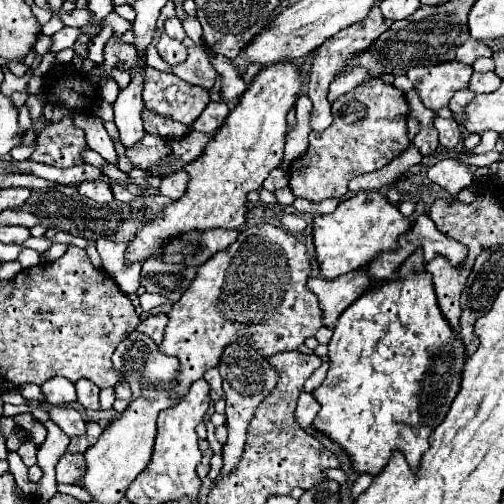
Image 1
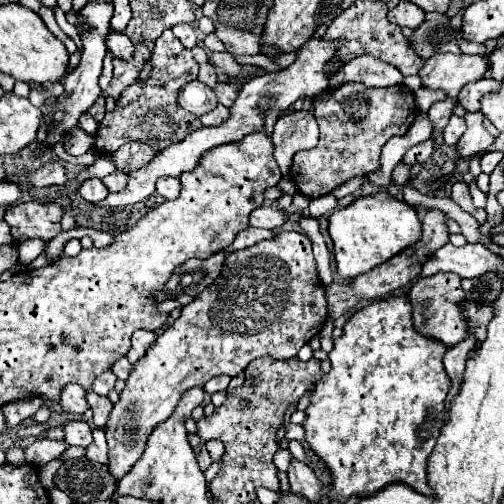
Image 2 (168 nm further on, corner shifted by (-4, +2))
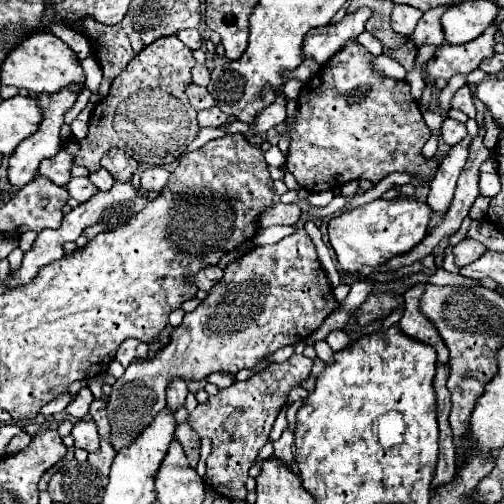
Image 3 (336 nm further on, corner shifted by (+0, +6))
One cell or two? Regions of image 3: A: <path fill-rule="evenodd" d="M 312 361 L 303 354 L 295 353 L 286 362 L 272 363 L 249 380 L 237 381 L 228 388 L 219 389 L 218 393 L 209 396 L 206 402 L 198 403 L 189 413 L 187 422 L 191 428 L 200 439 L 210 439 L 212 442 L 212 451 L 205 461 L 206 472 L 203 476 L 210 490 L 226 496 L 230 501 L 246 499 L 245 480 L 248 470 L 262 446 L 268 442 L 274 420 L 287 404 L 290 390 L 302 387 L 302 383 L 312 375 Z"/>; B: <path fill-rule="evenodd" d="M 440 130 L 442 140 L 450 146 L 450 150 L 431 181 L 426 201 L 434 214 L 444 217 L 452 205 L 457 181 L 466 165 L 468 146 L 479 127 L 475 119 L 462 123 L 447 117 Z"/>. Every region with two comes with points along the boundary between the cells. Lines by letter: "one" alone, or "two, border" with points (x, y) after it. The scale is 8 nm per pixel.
A: one
B: two, border (466, 123), (465, 136), (450, 147)

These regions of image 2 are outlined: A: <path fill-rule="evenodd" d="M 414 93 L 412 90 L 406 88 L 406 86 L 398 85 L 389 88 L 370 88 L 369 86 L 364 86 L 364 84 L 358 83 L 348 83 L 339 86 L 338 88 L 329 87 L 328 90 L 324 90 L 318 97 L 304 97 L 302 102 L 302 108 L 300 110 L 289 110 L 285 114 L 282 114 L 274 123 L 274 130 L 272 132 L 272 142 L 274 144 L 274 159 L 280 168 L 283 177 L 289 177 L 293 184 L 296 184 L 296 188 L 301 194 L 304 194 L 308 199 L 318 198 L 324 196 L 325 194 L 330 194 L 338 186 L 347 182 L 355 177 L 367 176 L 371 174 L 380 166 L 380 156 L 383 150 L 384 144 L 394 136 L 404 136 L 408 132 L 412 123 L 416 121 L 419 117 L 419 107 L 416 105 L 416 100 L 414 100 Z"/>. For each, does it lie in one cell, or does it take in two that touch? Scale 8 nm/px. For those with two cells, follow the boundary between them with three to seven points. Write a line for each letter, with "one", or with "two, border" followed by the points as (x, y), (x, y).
A: two, border (313, 97), (318, 141), (313, 147), (300, 150), (293, 156), (289, 176)

